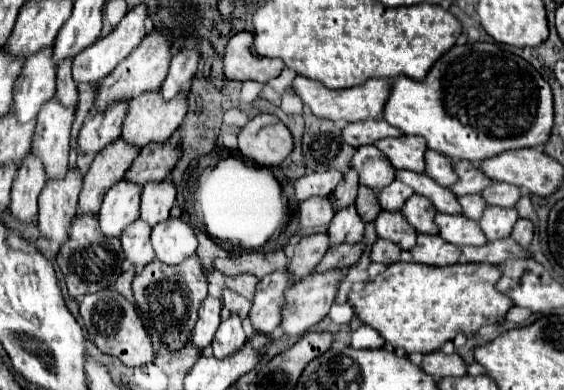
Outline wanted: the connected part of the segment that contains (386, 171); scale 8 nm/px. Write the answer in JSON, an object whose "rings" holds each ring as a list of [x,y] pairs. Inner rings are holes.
{"rings":[[[374,145],[360,147],[352,157],[352,167],[360,173],[360,183],[380,191],[396,179],[396,167]]]}

